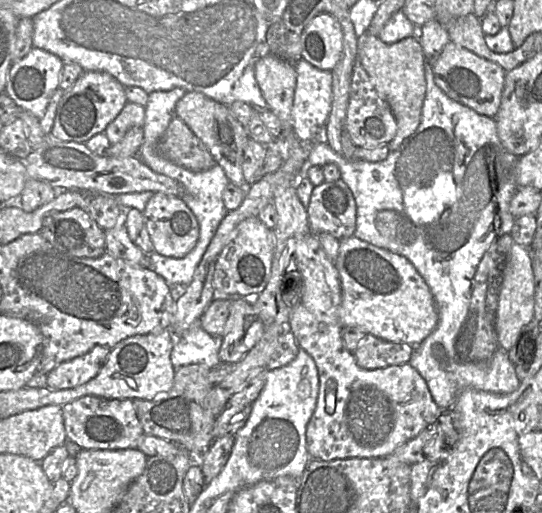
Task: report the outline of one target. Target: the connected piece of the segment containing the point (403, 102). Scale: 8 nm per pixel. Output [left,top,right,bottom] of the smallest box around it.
[357,33,426,152]

